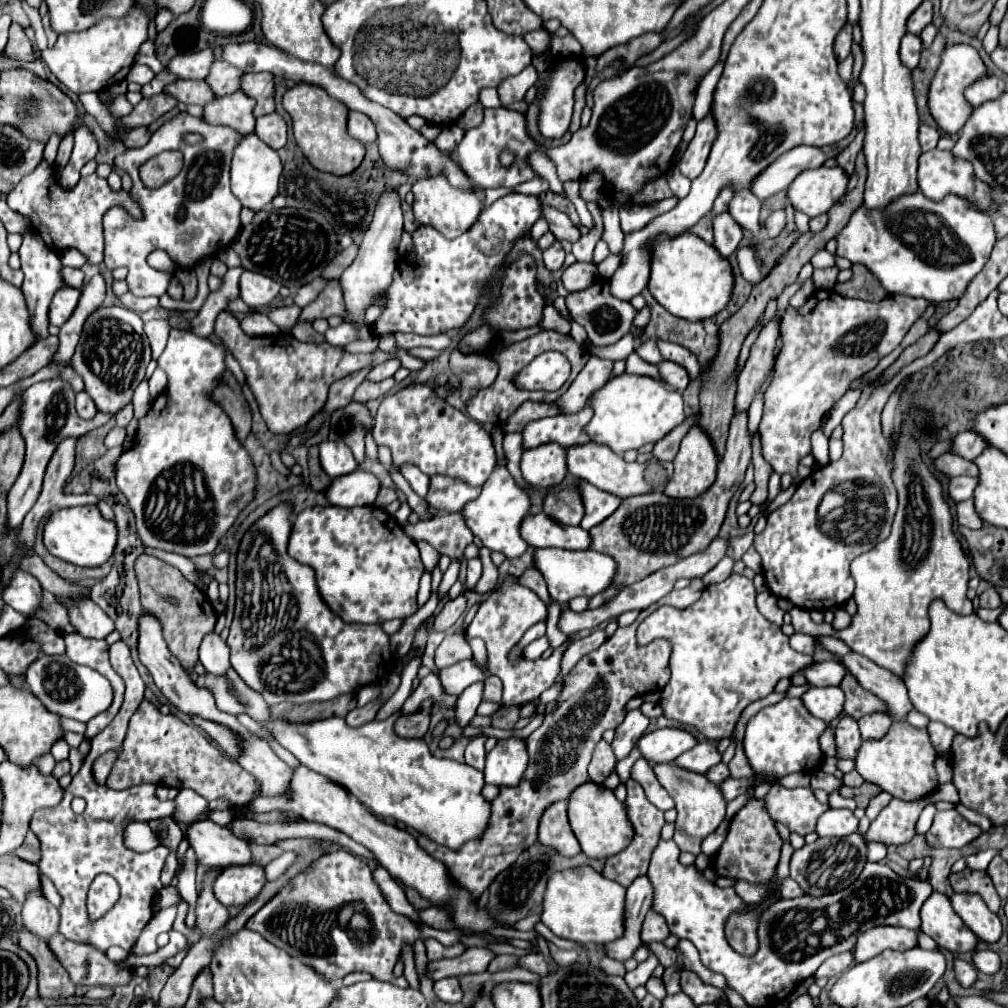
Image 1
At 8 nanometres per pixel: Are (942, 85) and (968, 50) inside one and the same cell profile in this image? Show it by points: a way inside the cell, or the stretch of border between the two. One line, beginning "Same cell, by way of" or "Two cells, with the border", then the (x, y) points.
Same cell, by way of (962, 70)

